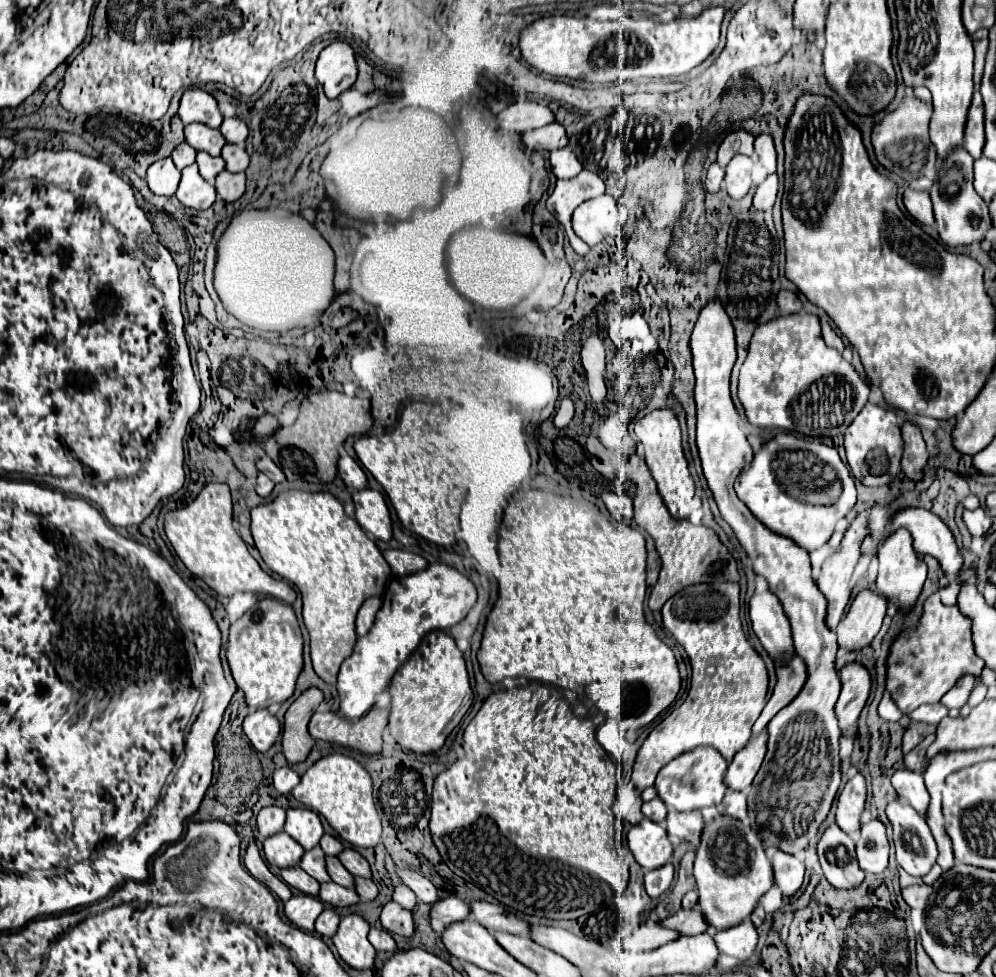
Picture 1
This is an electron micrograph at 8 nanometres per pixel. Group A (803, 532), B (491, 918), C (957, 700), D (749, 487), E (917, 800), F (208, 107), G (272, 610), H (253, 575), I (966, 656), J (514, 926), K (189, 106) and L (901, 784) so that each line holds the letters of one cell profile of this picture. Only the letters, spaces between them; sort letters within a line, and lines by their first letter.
A D
B J
C
E L
F K
G
H
I

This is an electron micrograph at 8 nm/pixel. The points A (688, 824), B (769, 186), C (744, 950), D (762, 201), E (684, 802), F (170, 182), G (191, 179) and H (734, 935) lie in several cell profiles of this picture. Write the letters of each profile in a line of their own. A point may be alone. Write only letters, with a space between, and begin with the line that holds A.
A
B D
C H
E
F
G

